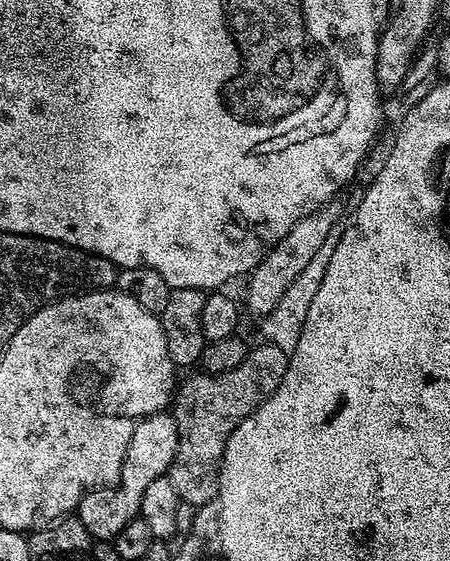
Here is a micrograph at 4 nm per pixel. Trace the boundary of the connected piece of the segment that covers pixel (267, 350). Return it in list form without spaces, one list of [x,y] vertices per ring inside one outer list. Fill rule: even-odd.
[[[267,342],[253,347],[248,355],[243,358],[238,366],[229,372],[220,372],[216,375],[201,374],[192,376],[189,380],[181,379],[174,393],[174,399],[170,405],[170,411],[178,426],[178,450],[176,457],[169,468],[167,476],[170,482],[174,482],[174,490],[178,490],[178,498],[186,503],[197,505],[210,502],[216,496],[218,490],[218,478],[220,477],[220,461],[224,459],[226,442],[230,442],[230,434],[241,424],[245,418],[252,415],[270,394],[282,382],[282,378],[288,369],[289,353],[282,351],[278,346]]]

